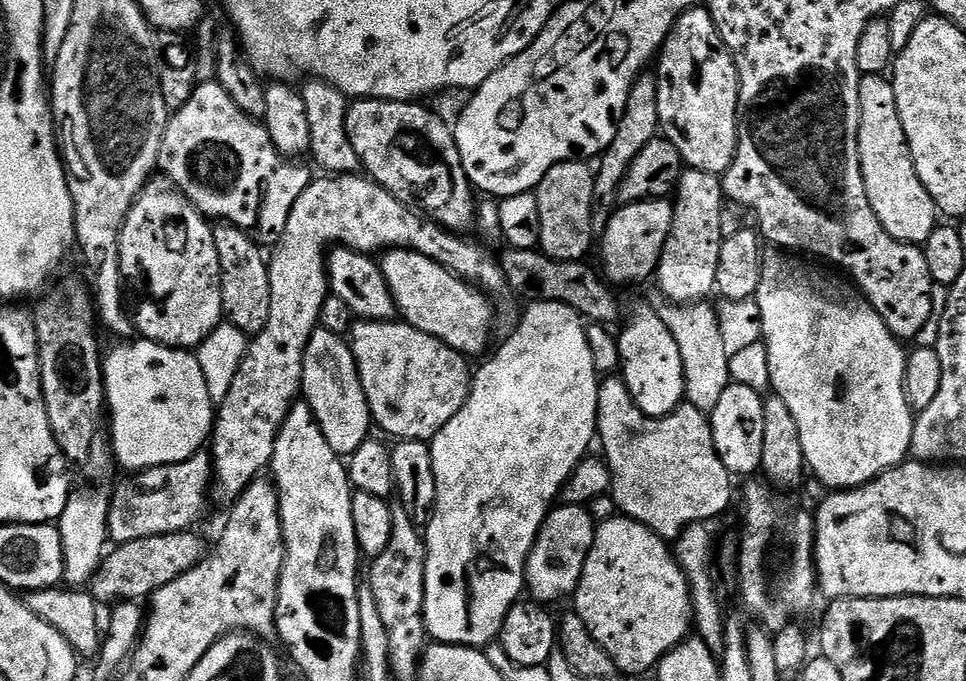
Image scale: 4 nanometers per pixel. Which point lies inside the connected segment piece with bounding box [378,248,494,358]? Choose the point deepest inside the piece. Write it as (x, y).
(432, 299)

